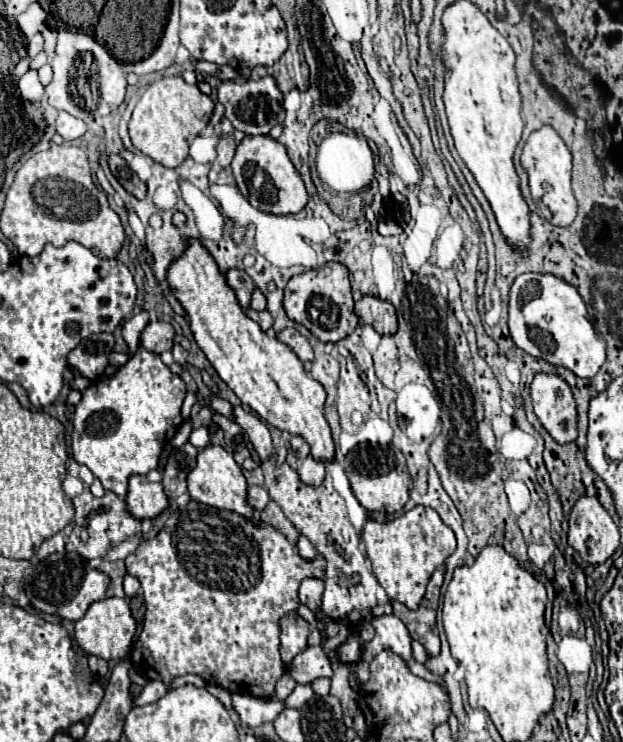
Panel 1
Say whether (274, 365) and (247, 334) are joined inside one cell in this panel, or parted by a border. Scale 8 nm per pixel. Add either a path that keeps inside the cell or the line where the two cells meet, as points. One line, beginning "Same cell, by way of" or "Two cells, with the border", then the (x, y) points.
Same cell, by way of (254, 354)

